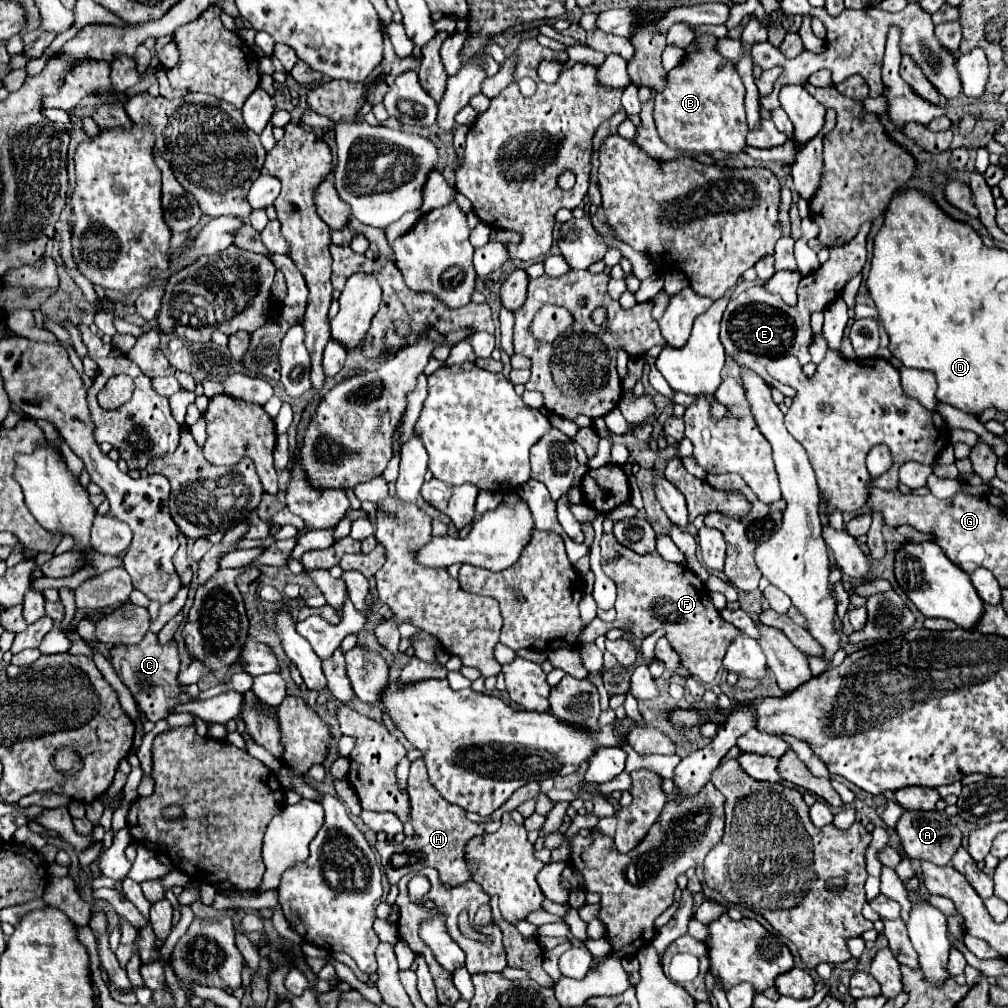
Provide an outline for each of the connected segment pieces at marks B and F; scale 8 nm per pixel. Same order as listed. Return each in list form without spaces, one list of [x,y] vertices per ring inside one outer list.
[[[700,36],[700,50],[686,54],[686,62],[668,72],[668,84],[662,94],[654,98],[654,120],[658,134],[666,146],[684,152],[740,152],[746,134],[744,96],[746,88],[734,68],[734,64],[714,48],[714,36]]]
[[[604,534],[600,540],[600,548],[602,570],[618,586],[618,600],[614,606],[618,616],[612,624],[594,618],[582,634],[582,644],[594,642],[610,628],[624,628],[628,634],[636,638],[644,638],[656,632],[658,628],[664,628],[666,638],[670,646],[678,652],[682,666],[688,668],[688,672],[696,676],[700,682],[710,684],[718,668],[722,666],[722,658],[728,646],[734,642],[738,628],[722,620],[720,612],[710,602],[704,582],[686,566],[666,562],[658,552],[640,556],[632,550],[626,550],[626,546],[616,542],[614,534]]]

